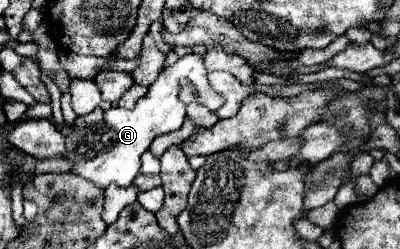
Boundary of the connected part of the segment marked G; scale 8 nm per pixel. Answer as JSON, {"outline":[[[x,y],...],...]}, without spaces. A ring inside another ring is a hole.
{"outline":[[[188,53],[180,57],[174,65],[166,67],[156,83],[150,85],[150,91],[144,99],[138,101],[138,105],[132,111],[112,107],[104,111],[104,123],[92,123],[84,127],[72,127],[72,131],[66,135],[68,151],[64,153],[64,159],[72,163],[72,173],[84,175],[86,179],[92,179],[96,187],[106,189],[110,183],[118,187],[128,187],[140,173],[140,157],[144,151],[148,151],[150,143],[164,133],[176,131],[184,123],[184,103],[180,101],[180,81],[188,79],[192,85],[196,85],[198,91],[198,103],[206,105],[208,109],[216,111],[222,107],[224,99],[208,85],[208,71],[204,67],[204,61],[196,53]]]}

